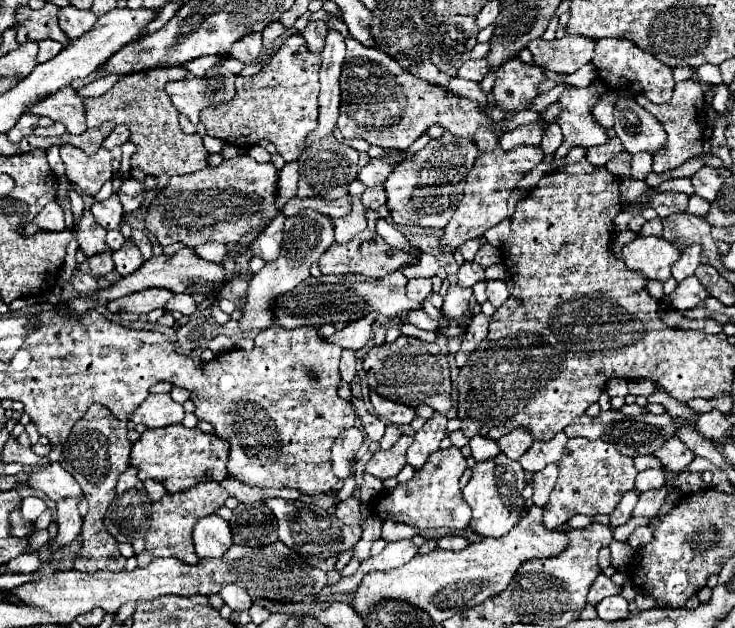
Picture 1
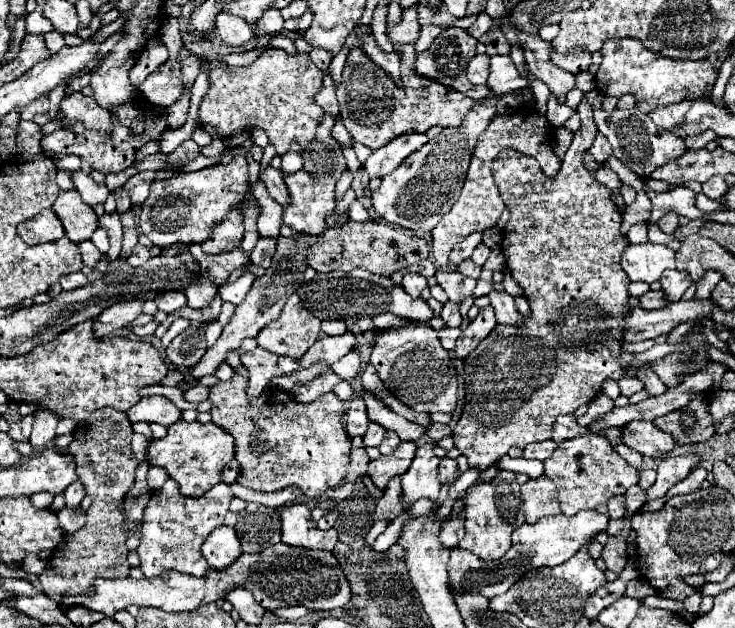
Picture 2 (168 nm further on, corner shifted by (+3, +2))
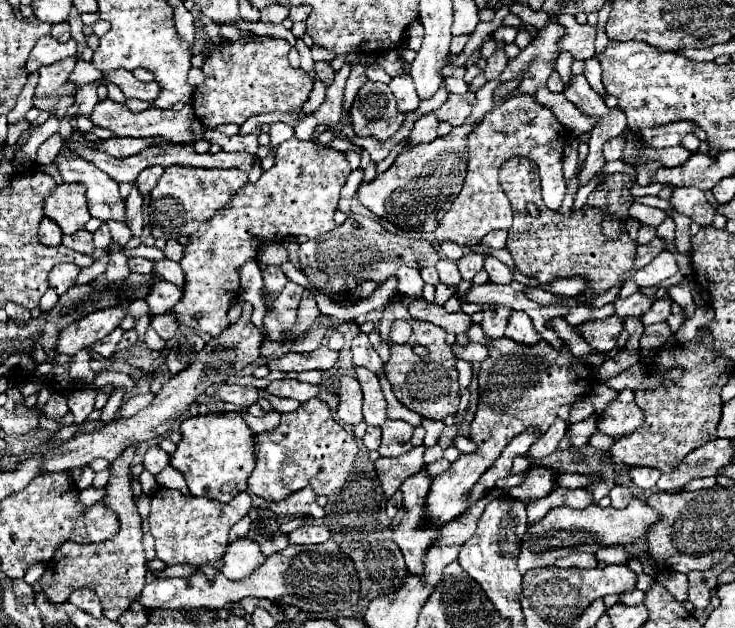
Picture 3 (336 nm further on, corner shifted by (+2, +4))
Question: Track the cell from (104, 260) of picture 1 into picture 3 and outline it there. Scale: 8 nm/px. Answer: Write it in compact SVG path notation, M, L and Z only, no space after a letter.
M79 230L79 232L71 234L71 236L63 236L63 244L69 246L69 248L73 248L73 250L77 250L77 252L81 252L81 254L89 254L89 256L95 250L95 246L93 246L93 234L87 232L87 230Z

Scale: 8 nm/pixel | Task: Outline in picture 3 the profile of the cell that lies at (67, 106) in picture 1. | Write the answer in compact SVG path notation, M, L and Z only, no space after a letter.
M101 100L97 106L95 106L95 112L91 114L91 122L95 126L101 126L101 128L107 128L111 132L115 132L117 136L135 136L135 138L147 138L147 136L159 136L159 138L165 138L169 142L175 142L175 144L193 144L195 138L191 136L191 118L193 118L193 108L191 104L187 102L183 110L175 112L175 110L159 110L159 108L147 108L139 114L133 114L125 104L119 104L119 102L113 102L113 100Z

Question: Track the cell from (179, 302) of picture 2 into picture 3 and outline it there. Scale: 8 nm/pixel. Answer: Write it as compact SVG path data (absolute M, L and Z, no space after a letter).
M159 280L151 286L145 302L149 304L151 312L157 316L157 314L165 314L177 300L181 298L181 290L179 286L175 284L169 284L165 280Z

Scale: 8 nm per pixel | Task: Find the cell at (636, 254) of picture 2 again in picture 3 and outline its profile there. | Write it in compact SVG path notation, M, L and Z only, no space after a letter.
M661 252L657 258L653 258L645 268L641 268L635 274L635 284L639 288L645 286L659 286L663 280L667 280L669 276L673 276L677 272L677 264L675 264L675 256L671 252Z

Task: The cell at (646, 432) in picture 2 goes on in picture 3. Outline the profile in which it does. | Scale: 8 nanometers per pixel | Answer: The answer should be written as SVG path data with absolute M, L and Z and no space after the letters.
M631 388L619 390L617 396L603 408L603 412L597 414L599 430L613 440L621 434L625 436L625 432L633 432L633 428L639 428L641 420L643 416L635 404Z

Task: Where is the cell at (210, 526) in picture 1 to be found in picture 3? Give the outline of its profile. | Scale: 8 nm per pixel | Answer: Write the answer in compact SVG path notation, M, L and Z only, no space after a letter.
M241 538L227 546L223 560L225 560L223 574L229 580L241 580L241 578L253 574L261 564L265 564L267 558L261 552L257 542L249 540L249 538Z

